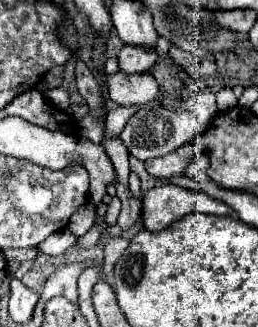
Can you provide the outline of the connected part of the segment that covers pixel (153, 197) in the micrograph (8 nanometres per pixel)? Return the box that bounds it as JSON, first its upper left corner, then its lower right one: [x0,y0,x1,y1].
[140,184,232,232]

